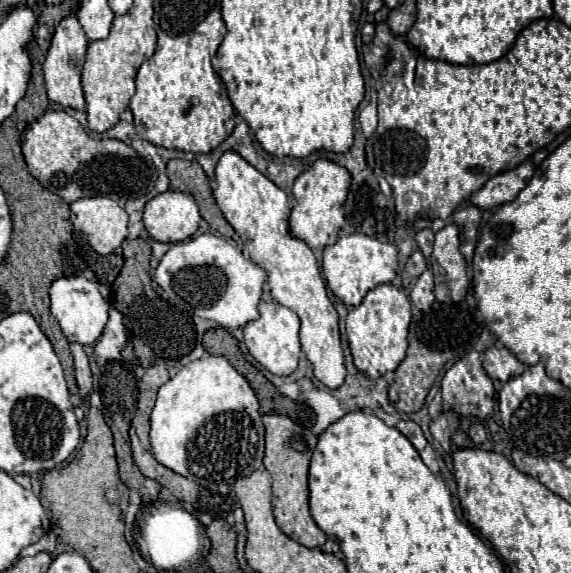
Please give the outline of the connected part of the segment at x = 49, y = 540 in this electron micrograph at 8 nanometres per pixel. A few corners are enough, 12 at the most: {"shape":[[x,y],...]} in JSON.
{"shape":[[53,531],[25,547],[21,557],[46,551],[52,553],[57,545]]}

